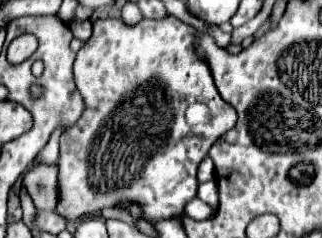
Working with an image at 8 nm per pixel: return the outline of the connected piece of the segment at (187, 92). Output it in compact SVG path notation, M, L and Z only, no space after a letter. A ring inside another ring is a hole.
M105 18L105 20L95 20L93 22L93 34L85 42L85 46L81 46L81 50L77 52L75 66L73 66L77 88L79 88L83 100L85 100L85 112L83 112L81 120L73 128L67 128L61 134L61 152L59 152L59 162L57 162L57 166L59 166L59 176L57 176L59 198L57 198L57 206L53 210L57 216L61 216L65 220L77 220L84 216L94 215L99 210L103 210L103 208L117 208L117 206L123 204L123 198L127 198L131 202L137 202L143 208L141 216L145 220L159 222L159 220L171 218L177 212L183 212L185 204L197 196L197 186L199 186L199 182L197 182L197 166L207 156L209 148L227 130L233 128L233 124L237 122L237 114L233 112L233 108L229 108L229 104L225 104L225 100L221 100L221 96L219 96L219 92L215 88L213 76L211 76L209 64L205 64L205 60L201 60L197 56L197 52L195 52L195 40L197 40L197 30L193 26L181 22L179 18L165 18L165 20L147 20L147 18L143 18L135 26L127 26L123 20L113 20L113 18ZM193 102L203 102L203 104L209 106L209 110L211 110L211 122L209 124L203 124L199 128L187 126L185 110Z

